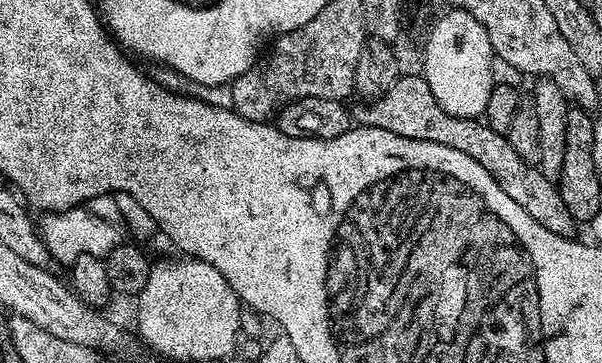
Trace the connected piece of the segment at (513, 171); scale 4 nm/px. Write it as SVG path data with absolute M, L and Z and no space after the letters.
M400 74L393 89L389 89L389 93L370 100L370 102L360 102L358 105L360 107L354 108L353 111L353 119L358 126L385 129L385 133L397 133L397 137L409 137L417 141L433 141L437 145L449 145L449 149L461 149L461 153L473 157L473 161L477 161L477 165L481 165L487 170L495 178L497 185L501 185L501 189L505 189L505 193L509 193L509 197L513 197L513 201L517 201L517 205L521 205L525 209L525 213L529 213L529 217L533 217L533 221L537 221L545 229L549 229L549 233L557 233L566 239L570 239L576 234L577 224L573 216L565 209L565 201L561 201L561 193L556 180L545 177L545 173L541 173L538 166L525 161L525 158L513 149L507 136L497 133L485 121L453 117L449 113L445 113L445 109L441 109L441 105L437 105L437 97L433 97L433 89L429 89L422 74Z

